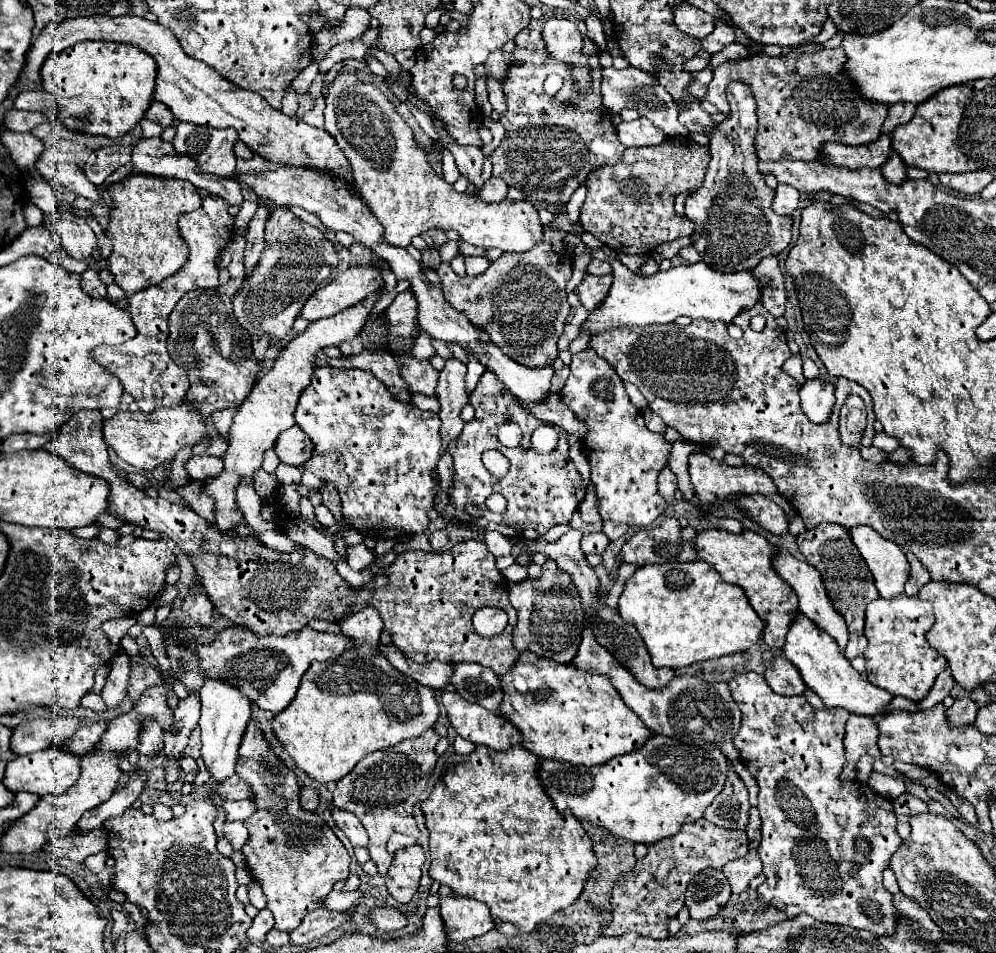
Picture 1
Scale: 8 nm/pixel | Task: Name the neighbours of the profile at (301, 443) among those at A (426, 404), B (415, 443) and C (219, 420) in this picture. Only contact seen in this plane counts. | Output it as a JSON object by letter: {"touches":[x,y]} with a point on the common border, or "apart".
{"A":"apart","B":{"touches":[310,439]},"C":"apart"}

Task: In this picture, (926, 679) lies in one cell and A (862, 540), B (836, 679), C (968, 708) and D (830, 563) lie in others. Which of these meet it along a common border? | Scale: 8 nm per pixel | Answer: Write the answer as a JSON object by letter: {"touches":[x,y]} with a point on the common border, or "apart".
{"A":{"touches":[891,597]},"B":{"touches":[880,687]},"C":"apart","D":{"touches":[864,613]}}

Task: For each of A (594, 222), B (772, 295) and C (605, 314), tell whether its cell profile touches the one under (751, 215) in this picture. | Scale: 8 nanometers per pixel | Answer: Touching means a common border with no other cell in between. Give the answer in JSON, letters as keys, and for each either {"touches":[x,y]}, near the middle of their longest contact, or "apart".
{"A":{"touches":[705,171]},"B":{"touches":[764,258]},"C":{"touches":[724,272]}}

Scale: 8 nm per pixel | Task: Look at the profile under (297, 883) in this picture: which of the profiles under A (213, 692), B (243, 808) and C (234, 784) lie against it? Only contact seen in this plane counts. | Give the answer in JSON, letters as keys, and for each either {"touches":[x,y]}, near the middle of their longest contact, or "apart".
{"A":{"touches":[239,746]},"B":{"touches":[254,812]},"C":{"touches":[248,783]}}

